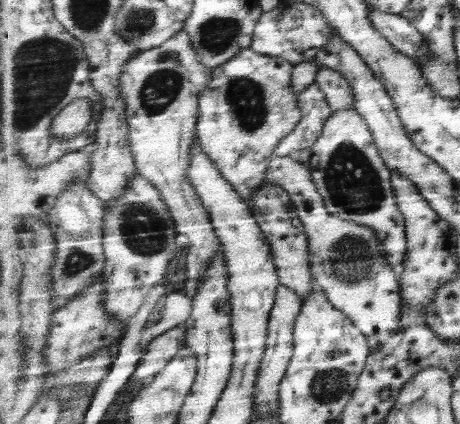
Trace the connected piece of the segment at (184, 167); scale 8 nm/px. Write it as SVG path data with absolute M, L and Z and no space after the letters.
M181 30L165 44L144 50L137 54L127 66L124 76L121 76L123 86L121 94L127 100L128 118L132 133L132 148L136 156L139 173L151 180L157 188L164 193L165 200L177 221L177 228L181 234L187 235L190 241L189 254L187 257L187 293L191 299L195 299L201 287L201 278L211 269L211 263L215 256L222 250L222 242L213 226L212 216L209 209L205 207L197 189L190 181L190 169L193 165L194 145L198 140L198 125L201 117L201 96L216 76L213 69L209 68L200 57L197 56L196 46L193 44L192 36L187 30Z

